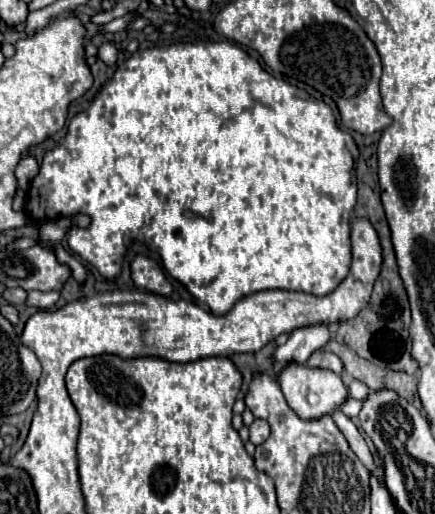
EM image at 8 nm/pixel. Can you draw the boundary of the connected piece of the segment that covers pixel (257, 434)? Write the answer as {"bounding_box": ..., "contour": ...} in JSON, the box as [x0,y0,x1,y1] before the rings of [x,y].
{"bounding_box":[249,419,269,445],"contour":[[[255,419],[253,425],[249,427],[249,431],[251,431],[251,443],[253,445],[261,445],[269,437],[269,425],[263,419]]]}

